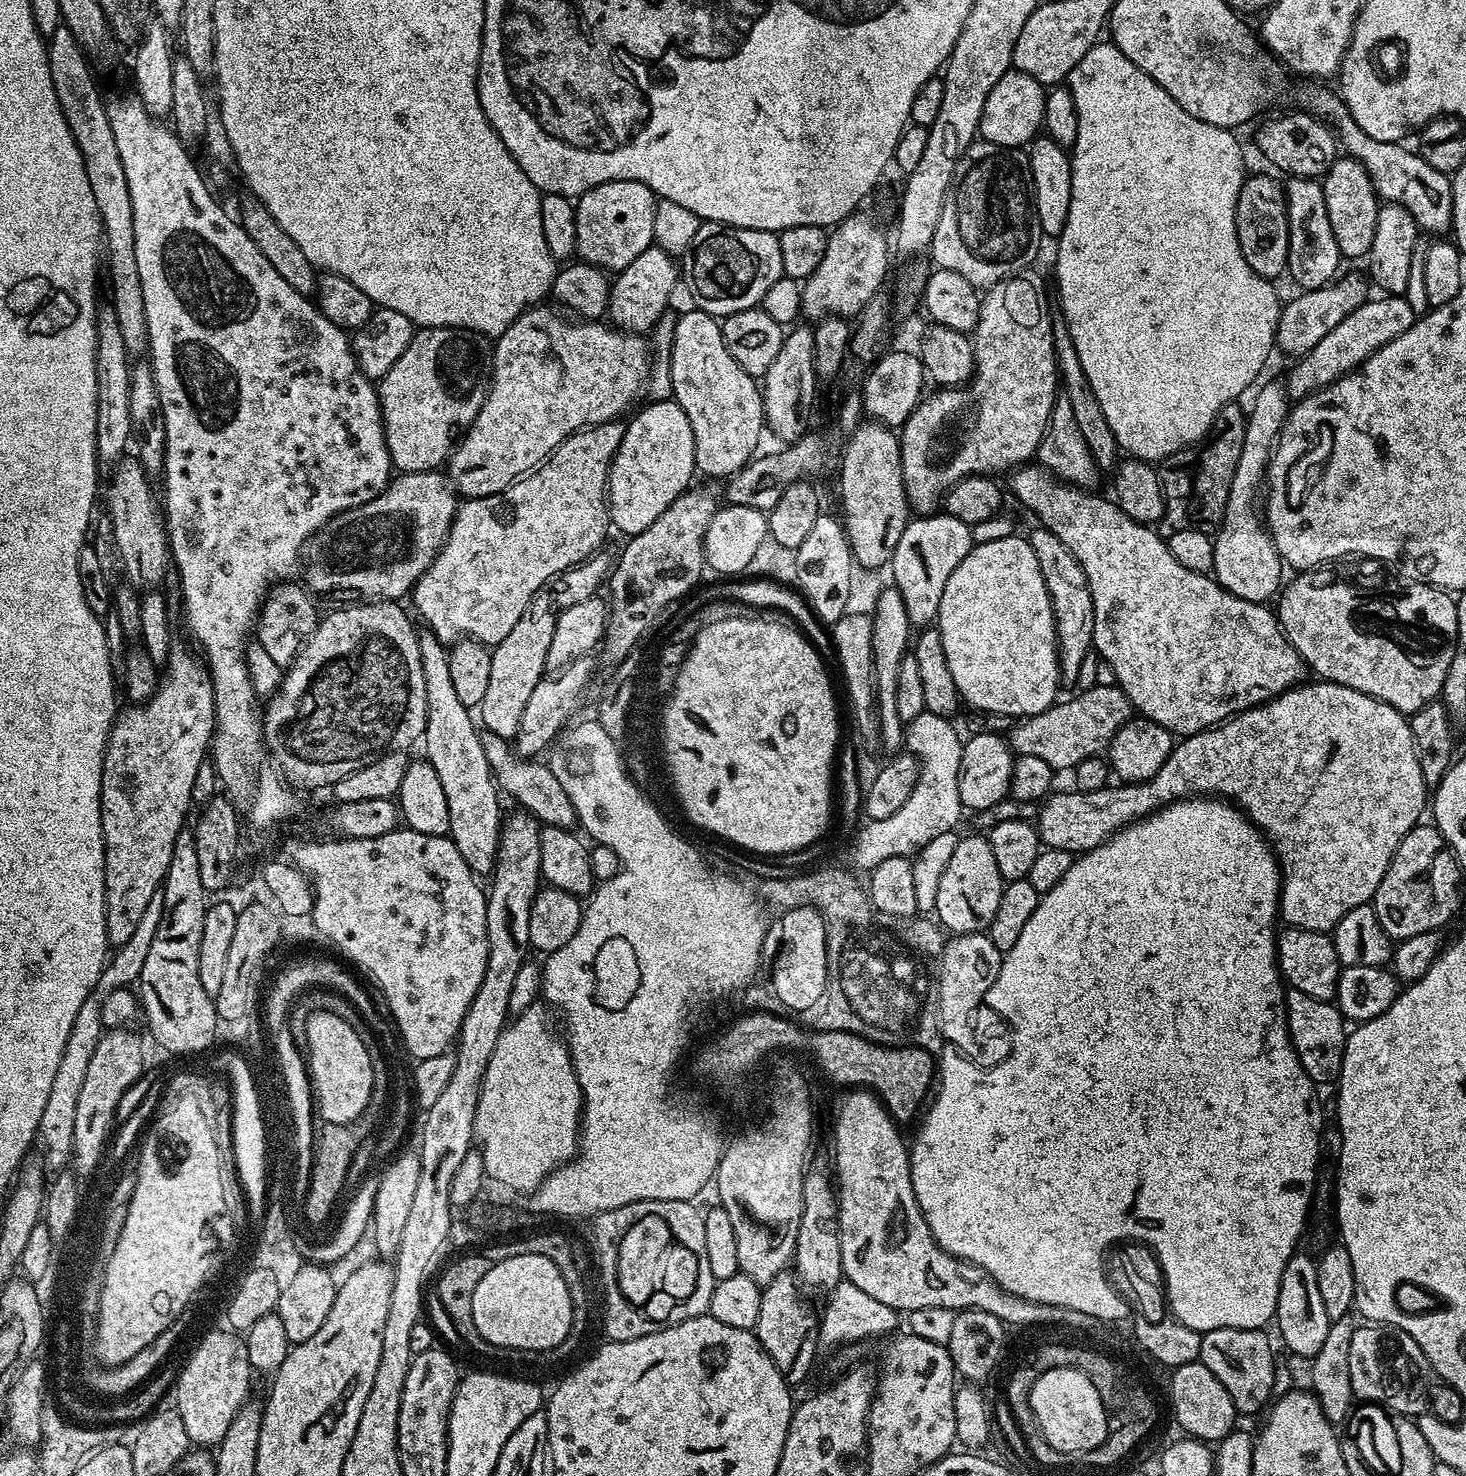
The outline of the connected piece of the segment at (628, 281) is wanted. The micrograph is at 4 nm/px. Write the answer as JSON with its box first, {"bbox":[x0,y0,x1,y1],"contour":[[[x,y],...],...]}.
{"bbox":[606,246,676,334],"contour":[[[653,246],[642,250],[642,254],[611,281],[606,316],[617,329],[629,334],[648,334],[656,327],[661,316],[669,311],[668,299],[676,288],[676,268],[672,262],[671,255]]]}

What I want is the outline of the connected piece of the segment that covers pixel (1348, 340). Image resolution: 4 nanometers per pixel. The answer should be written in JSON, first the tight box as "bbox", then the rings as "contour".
{"bbox":[1283,295,1418,401],"contour":[[[1377,295],[1378,298],[1369,298],[1364,304],[1354,309],[1348,317],[1344,317],[1313,349],[1309,350],[1304,356],[1295,361],[1296,364],[1288,372],[1288,380],[1283,381],[1285,393],[1289,401],[1305,400],[1311,392],[1318,392],[1328,384],[1333,384],[1335,380],[1341,380],[1347,372],[1354,372],[1357,368],[1364,365],[1371,356],[1382,346],[1394,342],[1406,330],[1410,330],[1416,323],[1418,316],[1410,308],[1410,304],[1403,295]]]}

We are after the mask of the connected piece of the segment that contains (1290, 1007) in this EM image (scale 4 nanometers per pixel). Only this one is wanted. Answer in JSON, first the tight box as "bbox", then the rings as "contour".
{"bbox":[1284,988,1346,1086],"contour":[[[1288,988],[1284,998],[1284,1010],[1288,1014],[1288,1033],[1294,1050],[1306,1070],[1306,1074],[1317,1086],[1335,1085],[1340,1078],[1344,1041],[1346,1039],[1346,1017],[1333,1001],[1310,998],[1302,990]]]}

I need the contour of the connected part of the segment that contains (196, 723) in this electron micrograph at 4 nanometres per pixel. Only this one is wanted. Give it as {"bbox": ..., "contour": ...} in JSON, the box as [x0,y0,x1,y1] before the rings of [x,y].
{"bbox":[100,646,216,946],"contour":[[[179,646],[173,647],[168,653],[166,667],[162,672],[156,692],[146,701],[143,706],[128,706],[121,711],[116,719],[112,721],[112,729],[108,735],[108,744],[104,747],[104,773],[102,774],[102,790],[100,791],[100,813],[102,814],[102,834],[104,835],[104,917],[106,918],[106,934],[109,945],[119,946],[134,935],[146,906],[154,892],[162,888],[164,875],[170,866],[170,854],[174,854],[174,842],[180,832],[185,831],[184,819],[188,816],[188,807],[193,807],[191,791],[194,785],[194,776],[198,766],[204,757],[210,752],[210,745],[216,730],[216,703],[214,702],[214,690],[212,689],[212,677],[205,665],[200,664]]]}

